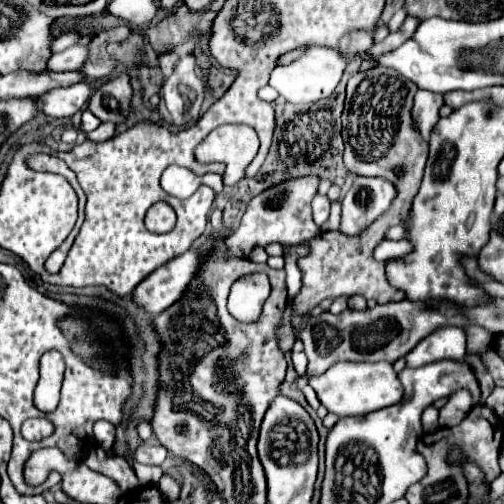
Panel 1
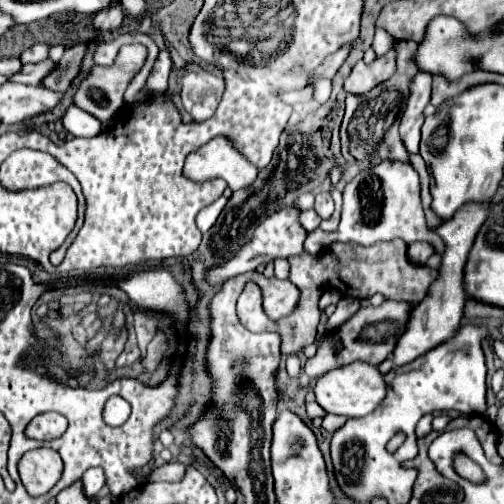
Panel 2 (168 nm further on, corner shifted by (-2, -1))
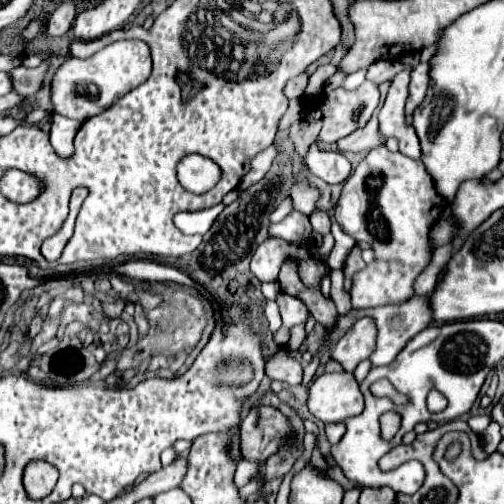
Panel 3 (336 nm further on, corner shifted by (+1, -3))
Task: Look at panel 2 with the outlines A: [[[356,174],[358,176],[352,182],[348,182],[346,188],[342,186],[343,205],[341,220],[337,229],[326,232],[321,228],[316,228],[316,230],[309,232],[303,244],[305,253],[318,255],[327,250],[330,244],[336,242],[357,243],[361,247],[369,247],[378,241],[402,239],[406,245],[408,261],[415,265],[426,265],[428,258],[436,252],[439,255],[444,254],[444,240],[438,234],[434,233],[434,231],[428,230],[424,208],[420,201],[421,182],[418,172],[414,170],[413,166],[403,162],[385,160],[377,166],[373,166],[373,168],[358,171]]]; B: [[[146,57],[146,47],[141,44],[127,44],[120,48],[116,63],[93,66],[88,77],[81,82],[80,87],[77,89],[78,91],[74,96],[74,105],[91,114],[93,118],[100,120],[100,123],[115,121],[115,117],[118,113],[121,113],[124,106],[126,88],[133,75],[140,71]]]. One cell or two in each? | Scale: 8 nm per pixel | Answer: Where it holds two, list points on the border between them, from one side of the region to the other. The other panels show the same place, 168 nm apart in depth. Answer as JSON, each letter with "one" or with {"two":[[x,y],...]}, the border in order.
{"A":{"two":[[406,245],[414,240],[425,240],[435,252]]},"B":"one"}

